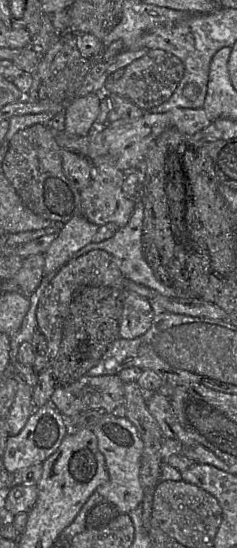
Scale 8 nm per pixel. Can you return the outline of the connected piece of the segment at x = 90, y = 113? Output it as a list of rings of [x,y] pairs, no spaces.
[[[90,93],[72,99],[66,106],[64,132],[71,136],[86,136],[96,127],[103,93]]]

